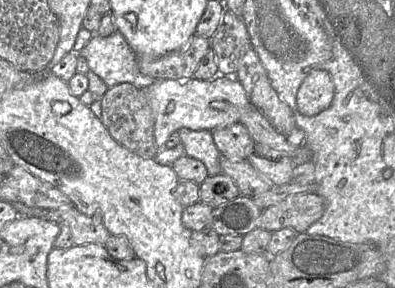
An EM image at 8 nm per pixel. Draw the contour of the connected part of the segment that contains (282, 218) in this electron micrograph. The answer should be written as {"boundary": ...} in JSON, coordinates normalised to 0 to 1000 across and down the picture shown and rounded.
{"boundary":[[[800,667],[729,681],[699,712],[663,729],[656,792],[684,806],[737,792],[749,809],[772,809],[823,729],[823,698]]]}

